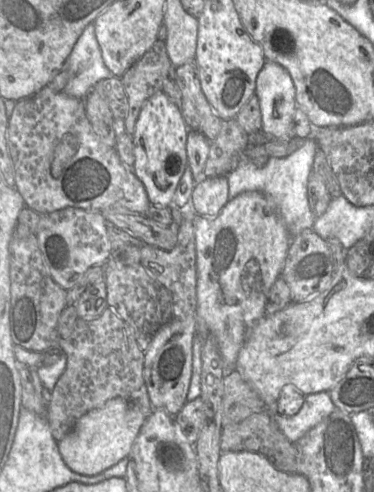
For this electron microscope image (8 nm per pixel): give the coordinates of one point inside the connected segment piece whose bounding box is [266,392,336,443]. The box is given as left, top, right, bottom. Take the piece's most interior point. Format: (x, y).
(316, 407)

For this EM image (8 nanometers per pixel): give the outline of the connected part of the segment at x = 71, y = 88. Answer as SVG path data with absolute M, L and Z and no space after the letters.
M93 23L88 24L68 57L68 80L63 93L85 99L100 80L115 77L106 67Z

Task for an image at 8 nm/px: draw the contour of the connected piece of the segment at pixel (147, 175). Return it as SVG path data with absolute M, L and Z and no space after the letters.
M162 91L146 100L140 110L132 135L135 156L132 171L143 183L153 206L170 207L175 190L188 166L186 141L189 130L181 108Z

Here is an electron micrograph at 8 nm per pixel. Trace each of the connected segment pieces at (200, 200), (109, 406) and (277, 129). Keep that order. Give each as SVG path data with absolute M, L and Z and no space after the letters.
M227 176L207 177L193 188L186 209L213 219L229 200Z
M124 397L108 400L103 406L93 409L78 419L71 431L58 441L59 452L67 466L75 473L94 476L129 456L132 445L147 416L140 407Z
M266 61L257 75L255 87L262 115L260 131L278 140L289 141L298 137L292 128L297 108L295 94L289 72L278 63Z

